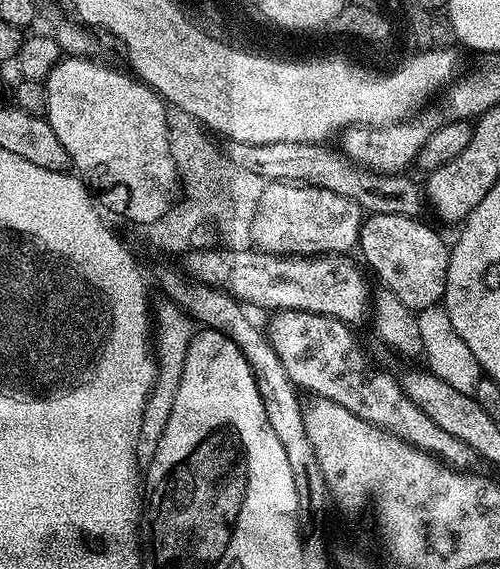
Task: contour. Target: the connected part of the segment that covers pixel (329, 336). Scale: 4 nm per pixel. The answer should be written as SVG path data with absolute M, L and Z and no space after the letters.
M280 310L270 318L267 335L273 352L281 356L285 372L295 381L300 391L308 390L311 396L333 404L341 404L353 416L363 422L397 436L403 442L434 454L452 468L467 468L477 456L465 443L445 432L441 424L435 424L409 395L402 381L398 382L387 370L371 363L361 343L355 339L348 323L319 313L304 310Z

